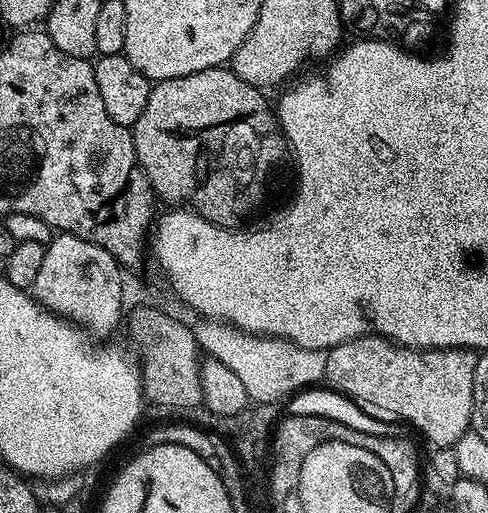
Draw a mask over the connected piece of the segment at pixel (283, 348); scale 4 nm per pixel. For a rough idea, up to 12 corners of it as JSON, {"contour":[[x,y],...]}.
{"contour":[[200,320],[201,351],[253,403],[324,382],[326,353]]}

